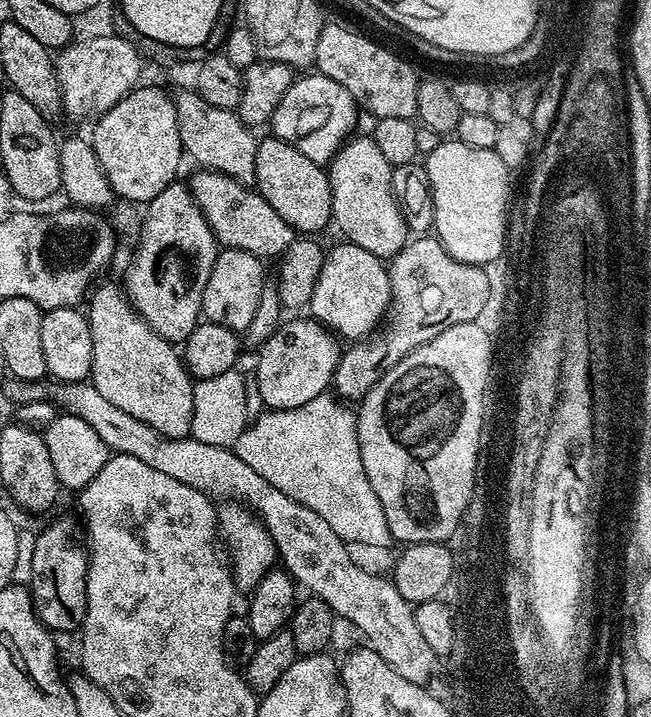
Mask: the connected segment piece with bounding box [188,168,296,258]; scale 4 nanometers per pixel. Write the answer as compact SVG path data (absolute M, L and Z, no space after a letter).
M201 168L196 172L188 180L189 192L221 247L246 250L261 258L276 258L296 239L295 229L279 218L277 211L255 189L221 172Z

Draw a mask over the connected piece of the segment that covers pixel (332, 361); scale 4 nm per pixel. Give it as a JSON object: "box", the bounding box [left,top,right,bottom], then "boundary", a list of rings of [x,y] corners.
{"box":[254,318,342,412],"boundary":[[[305,318],[305,320],[292,320],[289,322],[281,323],[280,327],[277,328],[274,335],[272,335],[266,343],[259,345],[258,352],[260,352],[260,357],[256,360],[256,388],[254,384],[254,392],[260,395],[260,400],[264,403],[263,407],[265,409],[271,410],[273,412],[277,412],[278,410],[282,410],[283,408],[297,408],[298,406],[302,406],[306,402],[310,402],[310,398],[318,398],[319,396],[325,395],[329,391],[330,385],[332,383],[332,375],[334,374],[334,370],[338,366],[338,362],[340,361],[340,353],[342,351],[342,344],[339,339],[333,333],[329,332],[327,328],[324,327],[323,324],[320,324],[318,321]]]}

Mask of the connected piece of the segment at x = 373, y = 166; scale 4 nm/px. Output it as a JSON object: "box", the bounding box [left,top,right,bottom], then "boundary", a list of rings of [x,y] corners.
{"box":[327,134,410,258],"boundary":[[[356,134],[339,148],[332,157],[331,164],[327,165],[328,181],[332,191],[332,218],[335,227],[340,227],[340,232],[345,241],[362,246],[362,250],[370,250],[370,254],[381,258],[391,258],[398,255],[410,239],[406,222],[402,218],[402,210],[392,193],[393,165],[386,162],[386,158],[372,141],[371,135]]]}

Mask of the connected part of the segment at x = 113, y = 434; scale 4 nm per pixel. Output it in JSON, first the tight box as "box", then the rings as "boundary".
{"box":[7,379,434,685],"boundary":[[[9,379],[7,383],[8,396],[17,405],[32,400],[53,402],[57,409],[67,415],[77,416],[82,418],[82,422],[87,422],[94,434],[98,434],[100,441],[113,453],[138,458],[146,462],[146,466],[154,466],[154,470],[162,470],[162,474],[170,474],[178,478],[178,482],[186,482],[191,488],[208,493],[209,497],[228,496],[224,498],[232,502],[246,502],[276,543],[279,559],[282,564],[284,560],[283,567],[288,575],[303,591],[304,588],[308,591],[305,593],[329,604],[336,616],[354,622],[367,647],[373,648],[391,668],[398,670],[402,678],[422,685],[432,680],[430,660],[434,653],[426,643],[426,638],[422,638],[422,630],[418,630],[413,605],[408,604],[402,594],[398,594],[391,579],[387,575],[375,576],[362,565],[355,564],[348,553],[351,552],[349,545],[338,538],[334,530],[330,530],[326,518],[318,518],[314,510],[302,502],[294,502],[294,498],[270,486],[270,482],[246,466],[246,462],[242,462],[232,448],[210,446],[191,438],[165,440],[149,424],[138,422],[138,418],[126,414],[126,410],[118,410],[118,406],[110,406],[110,402],[98,394],[91,382]]]}

